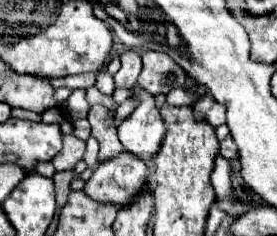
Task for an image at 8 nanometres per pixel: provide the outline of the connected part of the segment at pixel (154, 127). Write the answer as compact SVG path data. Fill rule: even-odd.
M135 87L135 95L141 99L139 107L119 125L119 141L125 151L149 161L159 153L159 147L165 137L165 123L155 107L155 97L147 95L143 89Z

